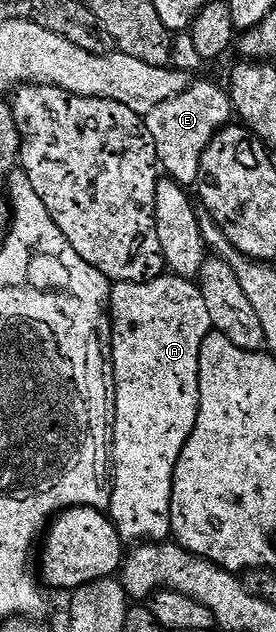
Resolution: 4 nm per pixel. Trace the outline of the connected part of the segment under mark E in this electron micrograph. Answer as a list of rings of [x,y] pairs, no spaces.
[[[197,80],[179,95],[159,103],[159,107],[144,114],[147,131],[151,131],[151,139],[155,139],[160,168],[164,172],[166,169],[169,172],[166,174],[182,187],[196,186],[203,151],[207,151],[213,136],[230,124],[234,117],[233,104],[224,88]]]

